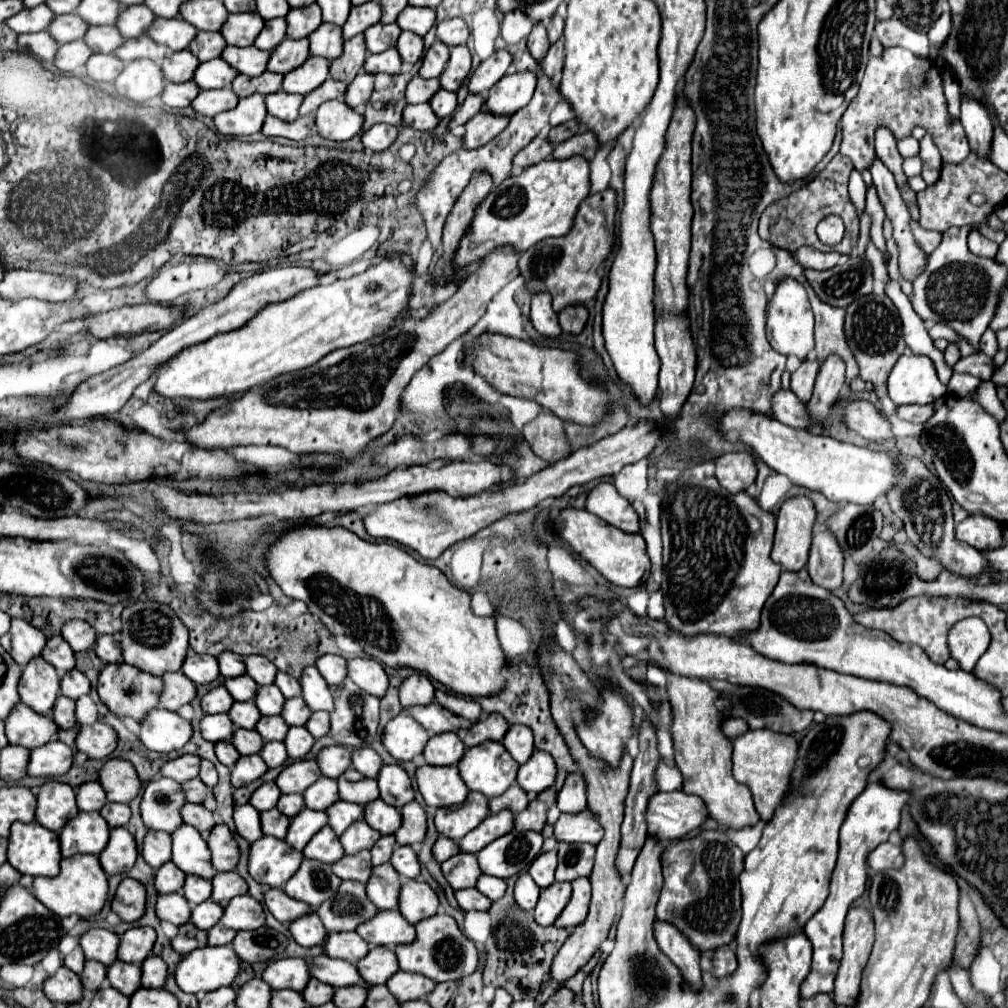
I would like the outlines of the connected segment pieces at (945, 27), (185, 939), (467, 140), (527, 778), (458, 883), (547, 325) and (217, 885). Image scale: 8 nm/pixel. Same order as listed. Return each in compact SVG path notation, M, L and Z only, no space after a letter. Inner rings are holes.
M942 12L942 16L938 18L938 22L934 22L934 26L930 28L928 32L928 40L930 40L930 46L938 46L946 40L950 32L950 12Z
M186 922L178 926L178 934L170 940L170 944L178 954L188 954L190 950L206 944L206 932L198 930L192 922Z
M484 110L478 112L470 122L464 124L466 132L464 132L464 148L480 148L486 142L490 142L494 136L498 136L506 124L508 124L508 116L494 116L494 114L486 114Z
M534 750L532 758L518 768L516 784L524 792L538 794L550 788L554 784L554 778L556 778L556 766L554 766L552 756L546 754L544 750Z
M456 854L454 858L448 858L446 862L440 864L444 878L450 882L454 890L458 888L470 888L476 884L478 876L482 874L478 870L478 860L474 854Z
M546 292L534 294L532 296L532 310L530 310L530 320L536 328L538 334L546 336L546 338L556 338L560 336L560 326L558 326L558 314L552 310L550 306L552 298Z
M218 872L212 880L212 898L220 906L226 906L234 896L246 894L248 886L236 872Z

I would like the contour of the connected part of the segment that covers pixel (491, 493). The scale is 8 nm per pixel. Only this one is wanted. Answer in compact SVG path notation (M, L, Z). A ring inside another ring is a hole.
M642 420L640 424L636 424L632 428L622 428L620 432L606 436L592 446L580 448L580 450L572 452L568 458L558 460L558 462L550 464L548 468L532 474L524 482L516 482L502 490L488 490L488 492L464 496L464 498L462 496L452 498L450 494L440 492L440 490L402 496L394 502L382 504L376 510L372 510L370 514L366 514L364 528L370 538L396 540L398 544L416 550L422 558L434 560L446 548L450 548L456 542L462 542L466 538L472 538L478 530L490 526L492 522L496 522L498 518L502 518L506 514L530 510L546 498L562 496L572 486L588 484L602 476L612 476L612 474L620 472L624 466L646 458L652 452L652 448L656 446L658 438L660 438L660 430L656 430L656 426L652 422Z

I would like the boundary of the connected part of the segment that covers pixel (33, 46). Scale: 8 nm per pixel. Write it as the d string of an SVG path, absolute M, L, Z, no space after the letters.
M46 32L20 34L18 46L20 46L20 50L26 50L40 60L52 60L54 54L56 54L56 48L58 48L58 44Z

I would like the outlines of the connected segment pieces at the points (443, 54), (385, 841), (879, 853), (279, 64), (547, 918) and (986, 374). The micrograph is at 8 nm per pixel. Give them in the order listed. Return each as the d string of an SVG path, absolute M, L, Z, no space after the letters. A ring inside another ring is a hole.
M436 40L436 42L428 48L428 52L426 52L418 76L422 76L422 78L438 78L438 76L442 74L444 66L446 66L448 58L450 58L448 46L446 46L444 42Z
M390 834L390 836L382 836L372 848L370 848L370 854L372 854L372 864L378 866L378 864L384 864L390 860L390 854L392 854L392 848L396 844L396 838Z
M882 842L876 850L868 854L868 866L876 872L888 870L888 868L900 868L904 864L902 848L894 846L890 842Z
M284 38L284 42L280 42L274 48L274 52L270 54L270 62L268 62L266 70L286 74L286 72L298 68L308 56L310 56L308 54L308 38L302 38L302 40Z
M554 882L548 888L544 888L540 892L540 900L538 900L536 910L534 910L536 922L542 926L554 924L554 920L560 916L560 912L568 904L570 894L572 894L570 882Z
M978 352L978 354L972 354L972 356L966 356L966 358L960 358L952 370L956 374L972 374L972 376L978 376L982 380L990 380L990 376L994 374L992 370L992 358L988 358L984 352Z

